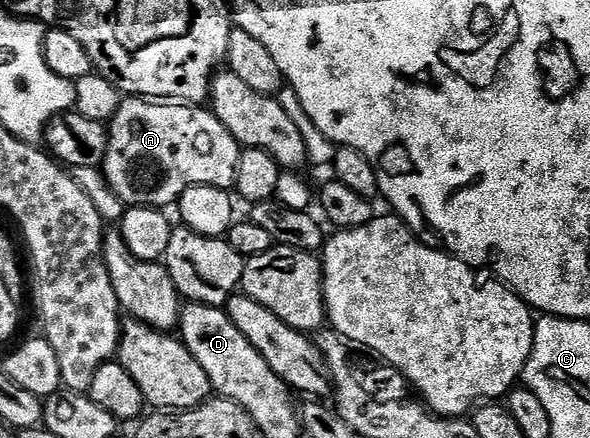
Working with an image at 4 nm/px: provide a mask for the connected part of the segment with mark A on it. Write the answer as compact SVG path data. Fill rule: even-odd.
M124 97L107 128L104 179L128 207L168 209L188 187L210 185L228 189L235 184L242 148L226 125L203 106Z

